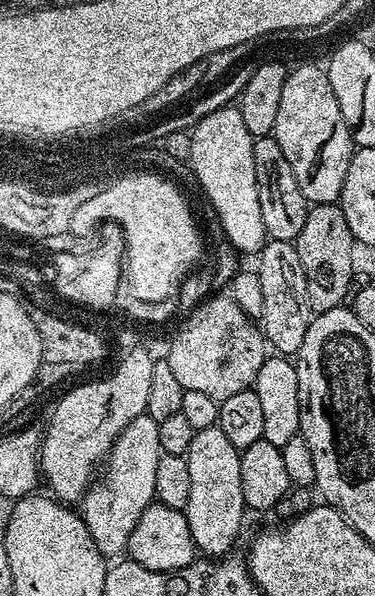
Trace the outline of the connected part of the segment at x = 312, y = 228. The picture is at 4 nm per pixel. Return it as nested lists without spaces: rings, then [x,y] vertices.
[[[315,204],[307,211],[304,226],[292,243],[296,254],[300,254],[300,266],[304,266],[308,302],[315,313],[341,308],[351,295],[350,283],[356,280],[351,263],[354,242],[352,230],[344,222],[344,210],[338,204]]]

